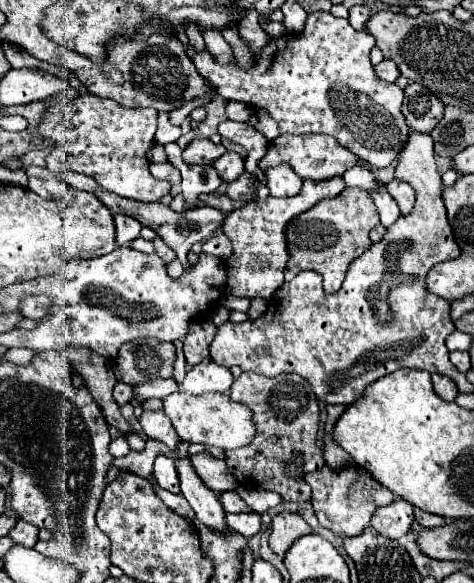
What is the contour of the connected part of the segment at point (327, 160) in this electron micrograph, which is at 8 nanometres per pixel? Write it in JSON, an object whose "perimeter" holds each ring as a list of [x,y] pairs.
{"perimeter":[[[280,134],[276,140],[268,142],[268,150],[264,158],[260,158],[258,168],[266,170],[266,166],[278,166],[282,162],[290,164],[294,172],[304,180],[328,180],[334,176],[342,176],[350,166],[354,166],[354,162],[362,160],[358,160],[350,150],[346,150],[326,134]]]}

